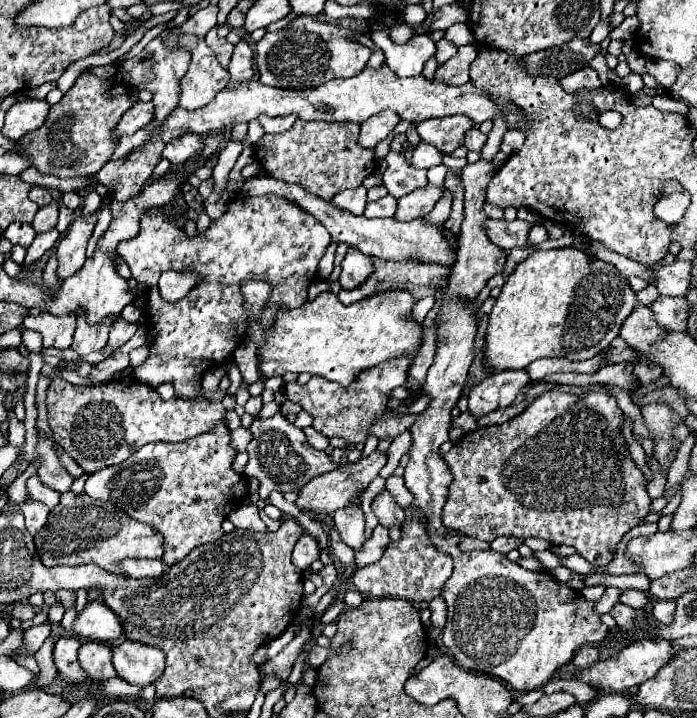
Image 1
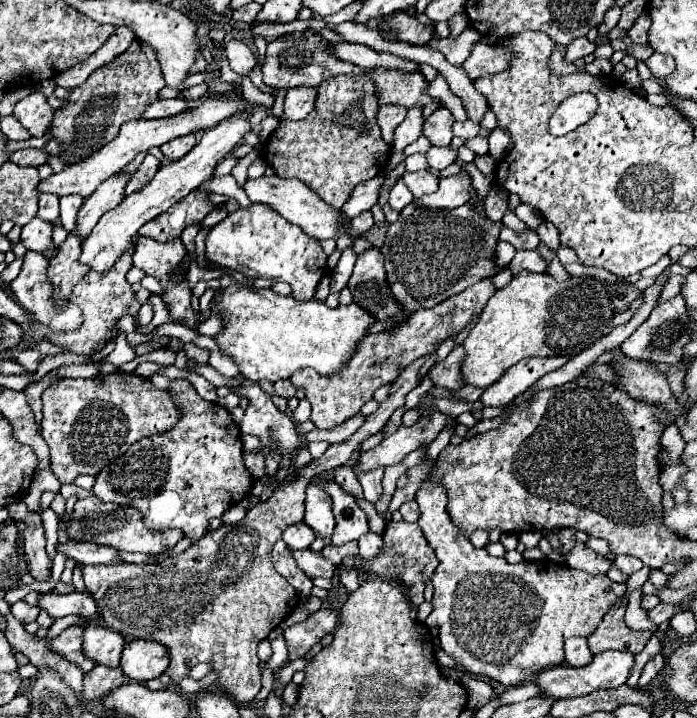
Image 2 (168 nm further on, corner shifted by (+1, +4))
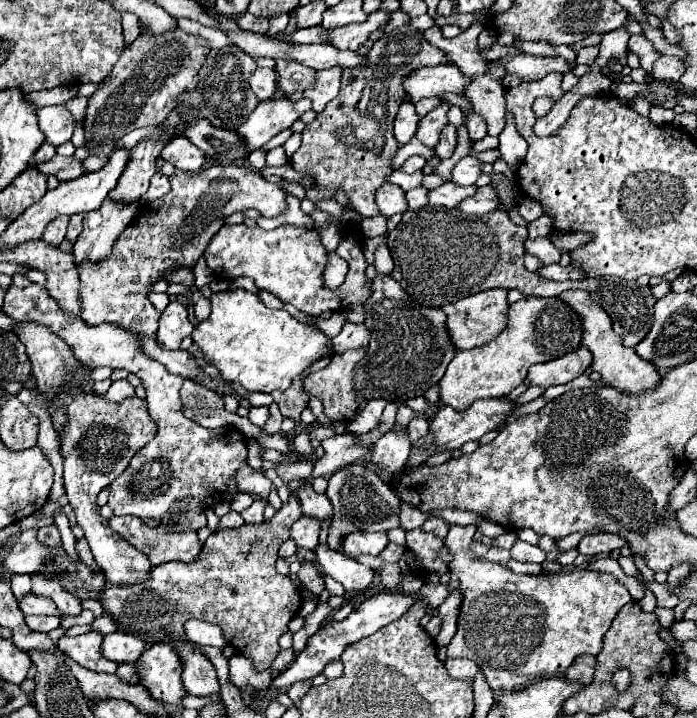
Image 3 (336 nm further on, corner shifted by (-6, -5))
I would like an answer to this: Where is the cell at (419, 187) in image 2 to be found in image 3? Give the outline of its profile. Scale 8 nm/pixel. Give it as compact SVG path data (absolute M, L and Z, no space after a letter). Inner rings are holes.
M447 181L435 189L429 189L429 205L431 207L447 207L453 209L461 199L475 193L475 187L459 187L453 181Z

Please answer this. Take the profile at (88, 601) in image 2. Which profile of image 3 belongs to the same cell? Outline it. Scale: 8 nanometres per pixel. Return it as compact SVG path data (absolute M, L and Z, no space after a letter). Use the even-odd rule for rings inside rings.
M33 593L25 595L21 601L19 601L19 607L25 615L57 615L57 617L63 617L63 613L57 609L57 605L47 599L47 597L37 597Z

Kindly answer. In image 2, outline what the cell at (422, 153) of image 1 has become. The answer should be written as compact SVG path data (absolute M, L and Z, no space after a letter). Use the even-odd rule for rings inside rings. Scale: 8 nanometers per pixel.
M432 146L430 152L426 154L426 158L428 158L428 164L430 164L432 168L444 170L446 166L458 162L458 152L452 150L452 148L448 148L448 146L446 146L446 148L436 148L436 146Z

